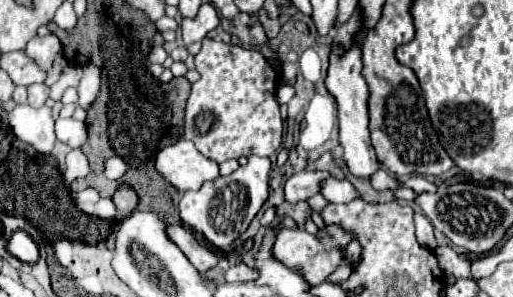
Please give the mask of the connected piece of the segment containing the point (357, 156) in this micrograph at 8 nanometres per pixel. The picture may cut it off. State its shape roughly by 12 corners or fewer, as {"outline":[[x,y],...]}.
{"outline":[[362,47],[330,55],[326,89],[338,103],[352,175],[378,169],[368,131]]}

